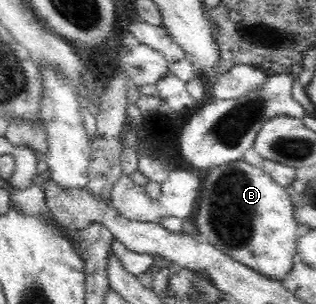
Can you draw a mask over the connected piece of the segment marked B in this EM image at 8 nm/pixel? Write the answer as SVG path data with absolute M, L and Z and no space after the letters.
M239 160L212 169L199 191L200 205L196 227L200 240L206 240L234 261L278 281L284 281L294 265L300 237L291 191L276 183L266 171Z

